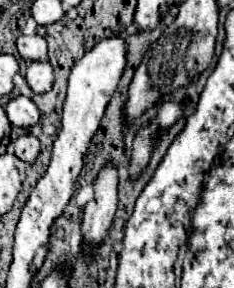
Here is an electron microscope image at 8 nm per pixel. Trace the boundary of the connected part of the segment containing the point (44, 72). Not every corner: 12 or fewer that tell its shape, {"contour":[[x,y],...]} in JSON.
{"contour":[[32,61],[26,83],[34,93],[46,93],[54,83],[50,61]]}

